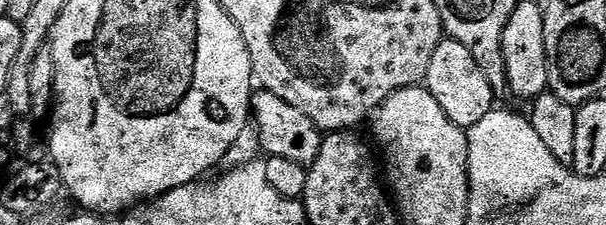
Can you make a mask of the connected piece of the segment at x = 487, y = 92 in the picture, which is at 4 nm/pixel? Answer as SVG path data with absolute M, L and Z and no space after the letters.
M443 38L440 46L436 46L436 54L432 54L432 62L428 62L424 87L432 94L432 98L436 98L436 102L440 102L440 110L444 110L446 117L464 130L476 126L484 114L496 108L494 87L488 82L484 70L480 70L476 58L472 58L472 53L460 46L460 42L449 38Z

